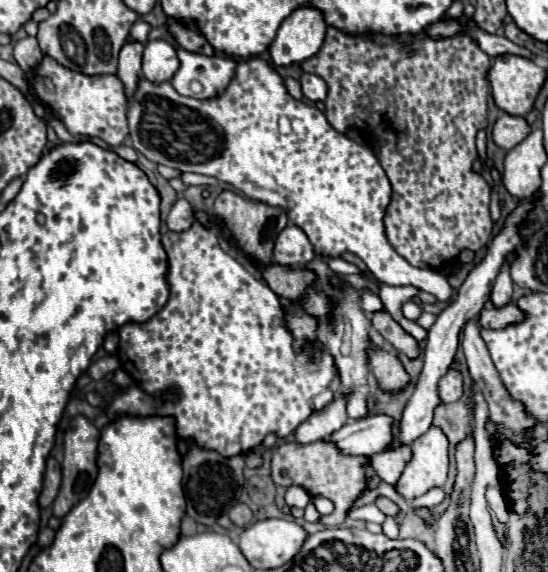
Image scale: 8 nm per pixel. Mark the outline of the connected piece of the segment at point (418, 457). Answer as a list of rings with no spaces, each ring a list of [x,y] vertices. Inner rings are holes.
[[[430,427],[412,443],[412,457],[398,481],[398,495],[416,499],[448,479],[448,439],[440,427]]]

